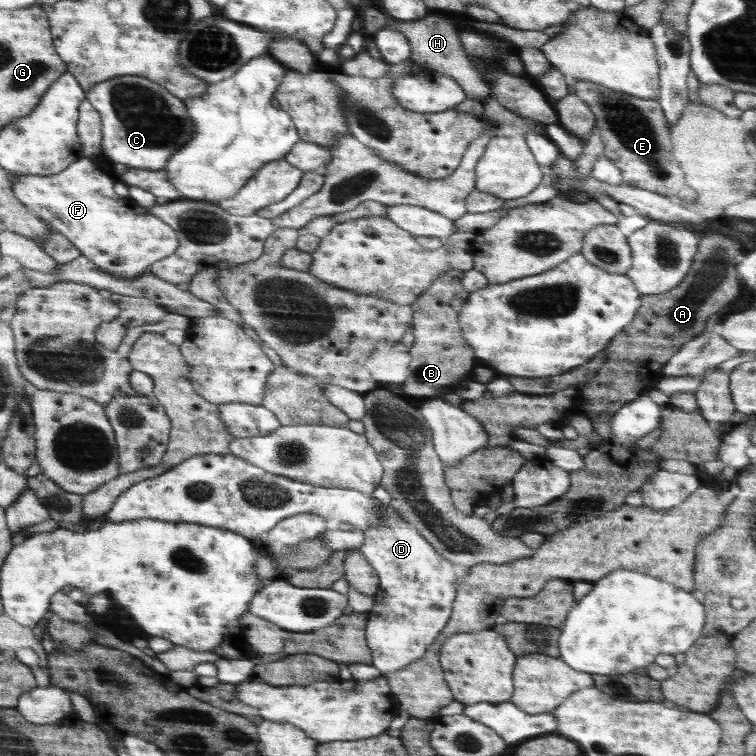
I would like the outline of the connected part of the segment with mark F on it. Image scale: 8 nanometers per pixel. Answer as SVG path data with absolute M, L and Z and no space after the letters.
M82 157L50 176L20 175L10 186L14 197L42 222L63 234L97 268L128 281L147 272L152 263L167 258L179 245L175 230L152 216L130 197L114 192L116 177L106 174L93 158Z

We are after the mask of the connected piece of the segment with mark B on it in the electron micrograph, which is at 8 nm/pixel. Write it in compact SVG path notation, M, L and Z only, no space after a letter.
M450 270L434 281L411 306L411 326L415 340L408 349L412 362L408 368L408 376L402 384L404 399L416 398L423 402L437 399L436 396L443 396L452 386L456 386L473 372L475 352L462 337L458 327L458 313L469 298L469 293L461 284L464 276L465 272L462 270Z

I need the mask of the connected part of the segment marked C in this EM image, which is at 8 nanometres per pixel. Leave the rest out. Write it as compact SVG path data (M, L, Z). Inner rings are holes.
M122 75L99 82L90 88L86 100L101 114L102 154L112 164L119 162L132 169L160 170L194 133L194 122L186 112L184 101L140 75Z

